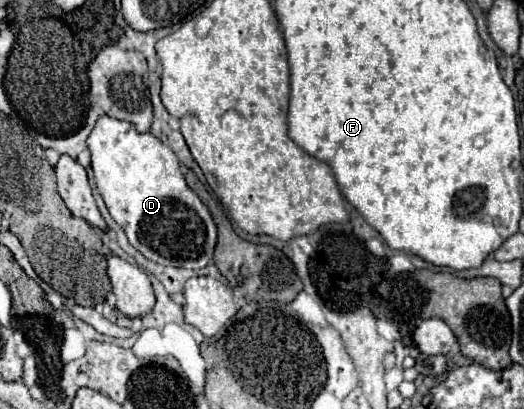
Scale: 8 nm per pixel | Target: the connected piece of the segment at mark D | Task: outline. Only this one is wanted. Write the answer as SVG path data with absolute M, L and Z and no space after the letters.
M110 116L96 120L86 144L92 154L96 188L136 250L158 264L190 270L204 268L212 260L216 226L208 208L188 188L178 158L166 144L150 132L138 132L134 124Z

